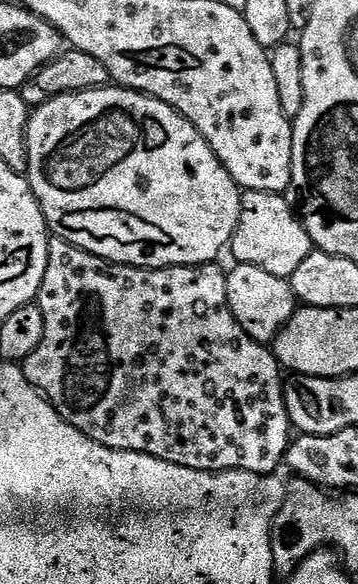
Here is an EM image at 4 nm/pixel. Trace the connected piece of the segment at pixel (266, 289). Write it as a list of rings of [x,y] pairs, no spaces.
[[[246,262],[234,265],[234,267],[234,270],[230,269],[225,276],[227,280],[227,304],[231,308],[235,320],[239,320],[243,332],[247,332],[247,336],[251,336],[256,342],[272,343],[278,332],[287,324],[287,320],[291,320],[293,311],[299,306],[296,296],[293,295],[292,281],[279,276],[271,276],[271,272],[263,272],[263,268],[255,268]]]

